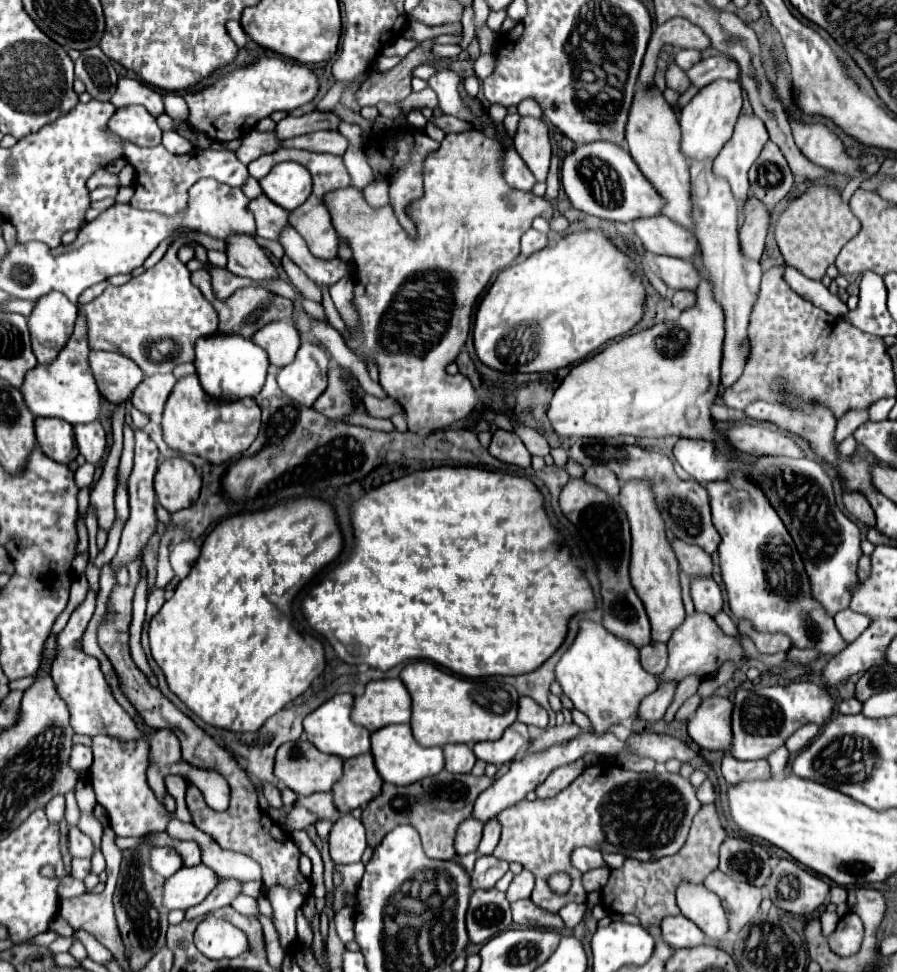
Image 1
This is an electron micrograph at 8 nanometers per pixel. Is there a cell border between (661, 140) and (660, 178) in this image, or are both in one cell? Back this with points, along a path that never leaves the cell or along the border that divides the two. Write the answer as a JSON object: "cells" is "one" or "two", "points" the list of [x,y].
{"cells":"one","points":[[661,159]]}

